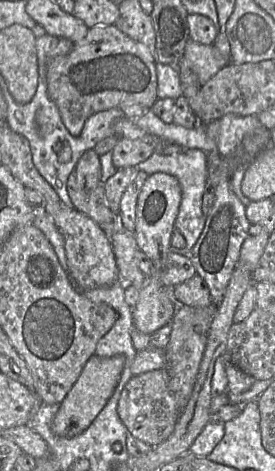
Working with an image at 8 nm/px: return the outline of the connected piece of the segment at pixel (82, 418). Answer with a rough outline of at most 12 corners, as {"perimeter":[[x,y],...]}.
{"perimeter":[[93,355],[60,404],[53,433],[85,431],[113,395],[125,357]]}

